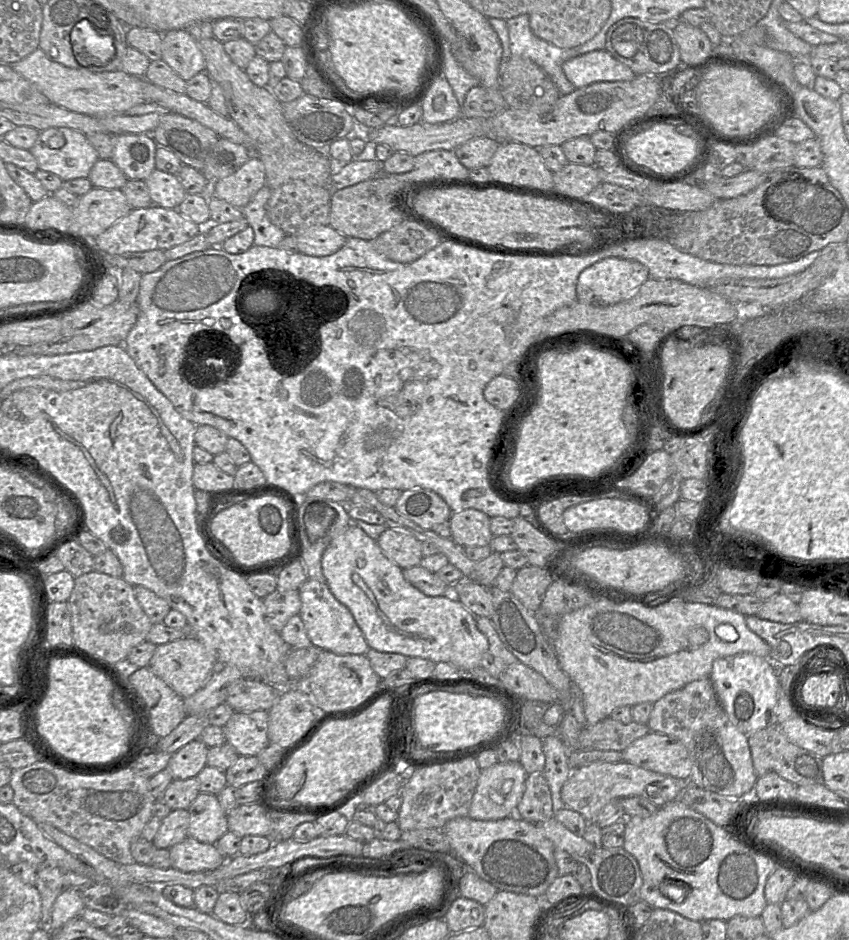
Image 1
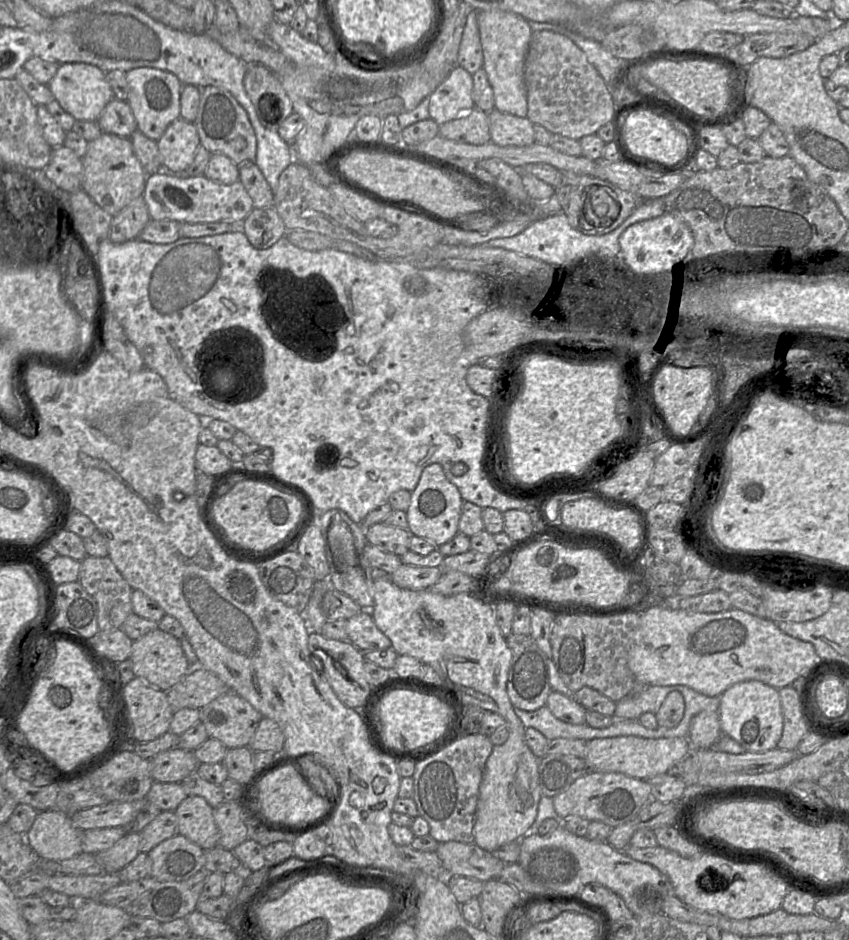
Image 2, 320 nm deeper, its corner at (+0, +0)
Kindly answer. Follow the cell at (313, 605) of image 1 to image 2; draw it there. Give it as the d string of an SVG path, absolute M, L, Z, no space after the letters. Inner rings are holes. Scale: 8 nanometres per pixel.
M369 610L347 619L346 628L348 641L363 653L391 647L391 641L377 628Z

